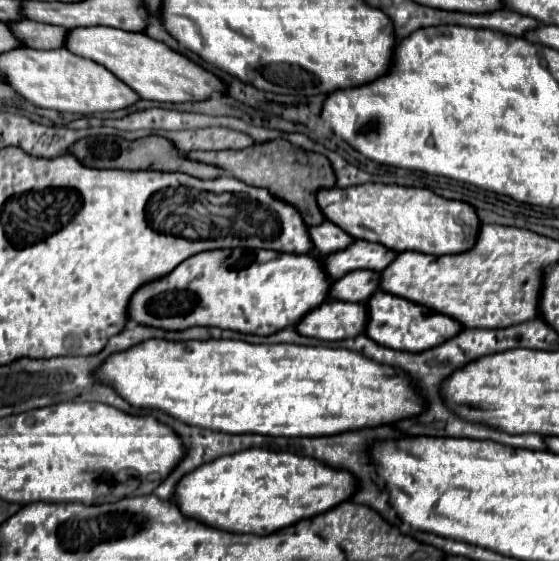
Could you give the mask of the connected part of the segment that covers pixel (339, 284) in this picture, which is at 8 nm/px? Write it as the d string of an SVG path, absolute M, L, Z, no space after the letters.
M352 271L342 279L332 283L330 299L350 301L350 303L366 303L372 293L378 291L378 273L374 271Z

